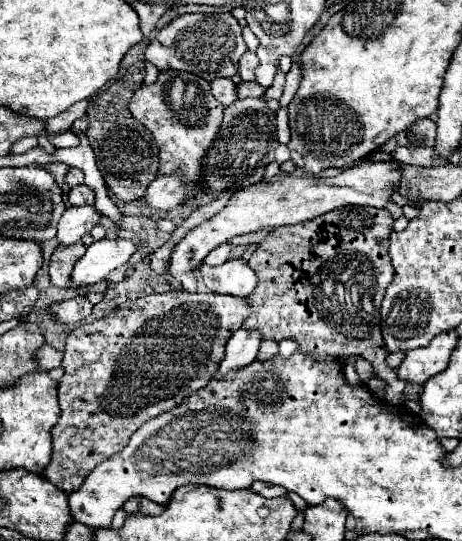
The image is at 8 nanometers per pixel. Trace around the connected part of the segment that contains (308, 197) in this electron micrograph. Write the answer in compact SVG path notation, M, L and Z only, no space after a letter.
M378 162L378 164L364 164L364 166L344 170L334 178L284 176L278 182L258 182L254 186L242 188L230 198L230 202L216 216L186 232L186 236L172 250L172 258L166 266L166 274L181 282L183 288L189 288L185 290L195 293L198 266L204 262L208 252L228 242L230 238L240 234L260 232L262 228L300 224L304 220L312 220L316 216L322 216L330 210L336 210L348 204L384 208L384 204L390 200L390 194L394 192L394 186L398 186L398 182L400 182L400 172L390 162Z

